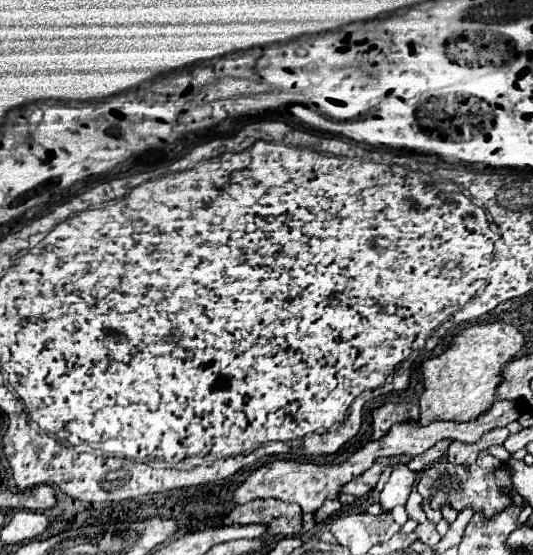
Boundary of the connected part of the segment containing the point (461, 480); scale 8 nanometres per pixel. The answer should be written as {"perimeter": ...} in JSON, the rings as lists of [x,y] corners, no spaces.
{"perimeter":[[[488,451],[480,453],[478,461],[474,465],[454,465],[446,459],[432,463],[428,469],[422,471],[422,477],[416,485],[418,493],[422,495],[422,507],[430,505],[432,509],[442,509],[444,505],[462,511],[466,507],[472,507],[474,513],[482,511],[484,519],[492,519],[500,511],[512,505],[512,497],[506,495],[502,489],[516,491],[512,485],[512,471],[506,463],[492,457]]]}

